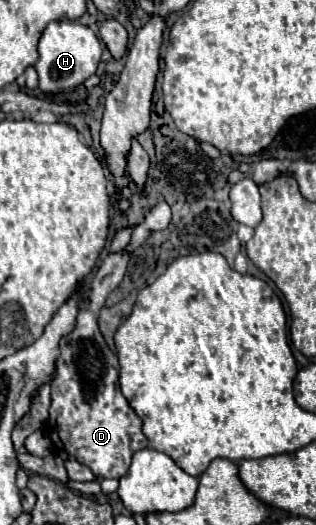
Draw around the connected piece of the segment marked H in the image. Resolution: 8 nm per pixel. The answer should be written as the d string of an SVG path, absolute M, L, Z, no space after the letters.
M68 20L50 22L40 36L38 62L34 64L38 72L38 80L40 80L40 90L48 94L74 90L96 72L100 56L102 56L100 40L88 26L78 24L78 22L68 22Z

